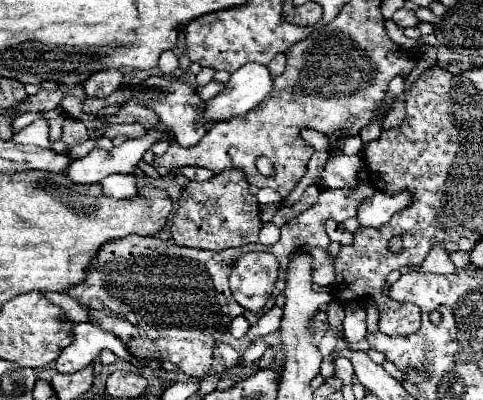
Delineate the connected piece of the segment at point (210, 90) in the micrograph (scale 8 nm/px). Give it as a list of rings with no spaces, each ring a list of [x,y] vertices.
[[[211,81],[211,83],[207,83],[207,85],[203,85],[203,87],[197,87],[197,95],[203,99],[203,101],[209,101],[211,97],[215,97],[217,93],[219,93],[219,89],[223,89],[223,83],[219,83],[219,81]]]

